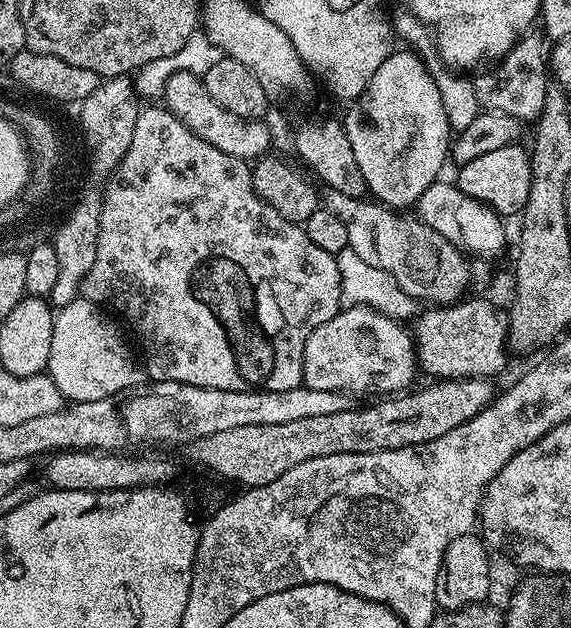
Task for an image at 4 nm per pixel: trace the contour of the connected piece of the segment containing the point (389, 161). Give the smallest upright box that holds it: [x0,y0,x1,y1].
[341,50,453,210]

